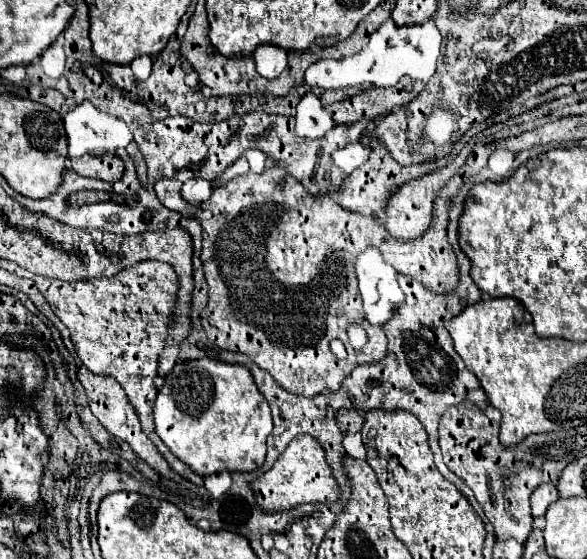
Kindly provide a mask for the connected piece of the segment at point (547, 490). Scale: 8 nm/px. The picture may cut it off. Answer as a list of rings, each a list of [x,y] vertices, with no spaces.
[[[540,484],[532,492],[532,514],[534,516],[544,516],[546,506],[556,502],[558,498],[560,498],[560,494],[556,490],[556,484]]]

